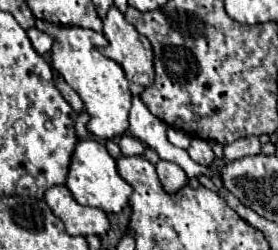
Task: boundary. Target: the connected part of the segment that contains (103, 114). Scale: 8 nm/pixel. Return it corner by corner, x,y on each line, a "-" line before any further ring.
37,20
37,28
41,32
47,32
53,38
51,64
67,80
67,84
81,96
85,110
91,116
87,122
87,130
105,140
123,136
129,128
127,116
131,108
131,92
123,68
101,54
101,50
107,46
107,38
101,32
89,28
55,26
45,20

